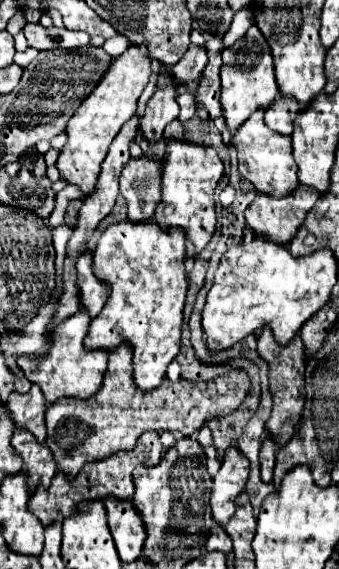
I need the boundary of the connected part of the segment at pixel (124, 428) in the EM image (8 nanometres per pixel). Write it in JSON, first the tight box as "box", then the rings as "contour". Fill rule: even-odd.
{"box":[45,342,249,478],"contour":[[[123,342],[123,346],[111,350],[103,386],[91,398],[87,398],[87,402],[63,398],[63,402],[55,402],[55,406],[47,408],[45,444],[51,448],[57,468],[73,478],[79,474],[85,462],[103,460],[119,450],[133,450],[139,434],[145,430],[179,430],[183,436],[191,436],[209,418],[225,416],[239,408],[249,388],[249,374],[241,368],[235,368],[235,376],[225,374],[211,382],[191,382],[185,378],[171,382],[165,378],[155,390],[143,392],[133,384],[133,354]]]}

